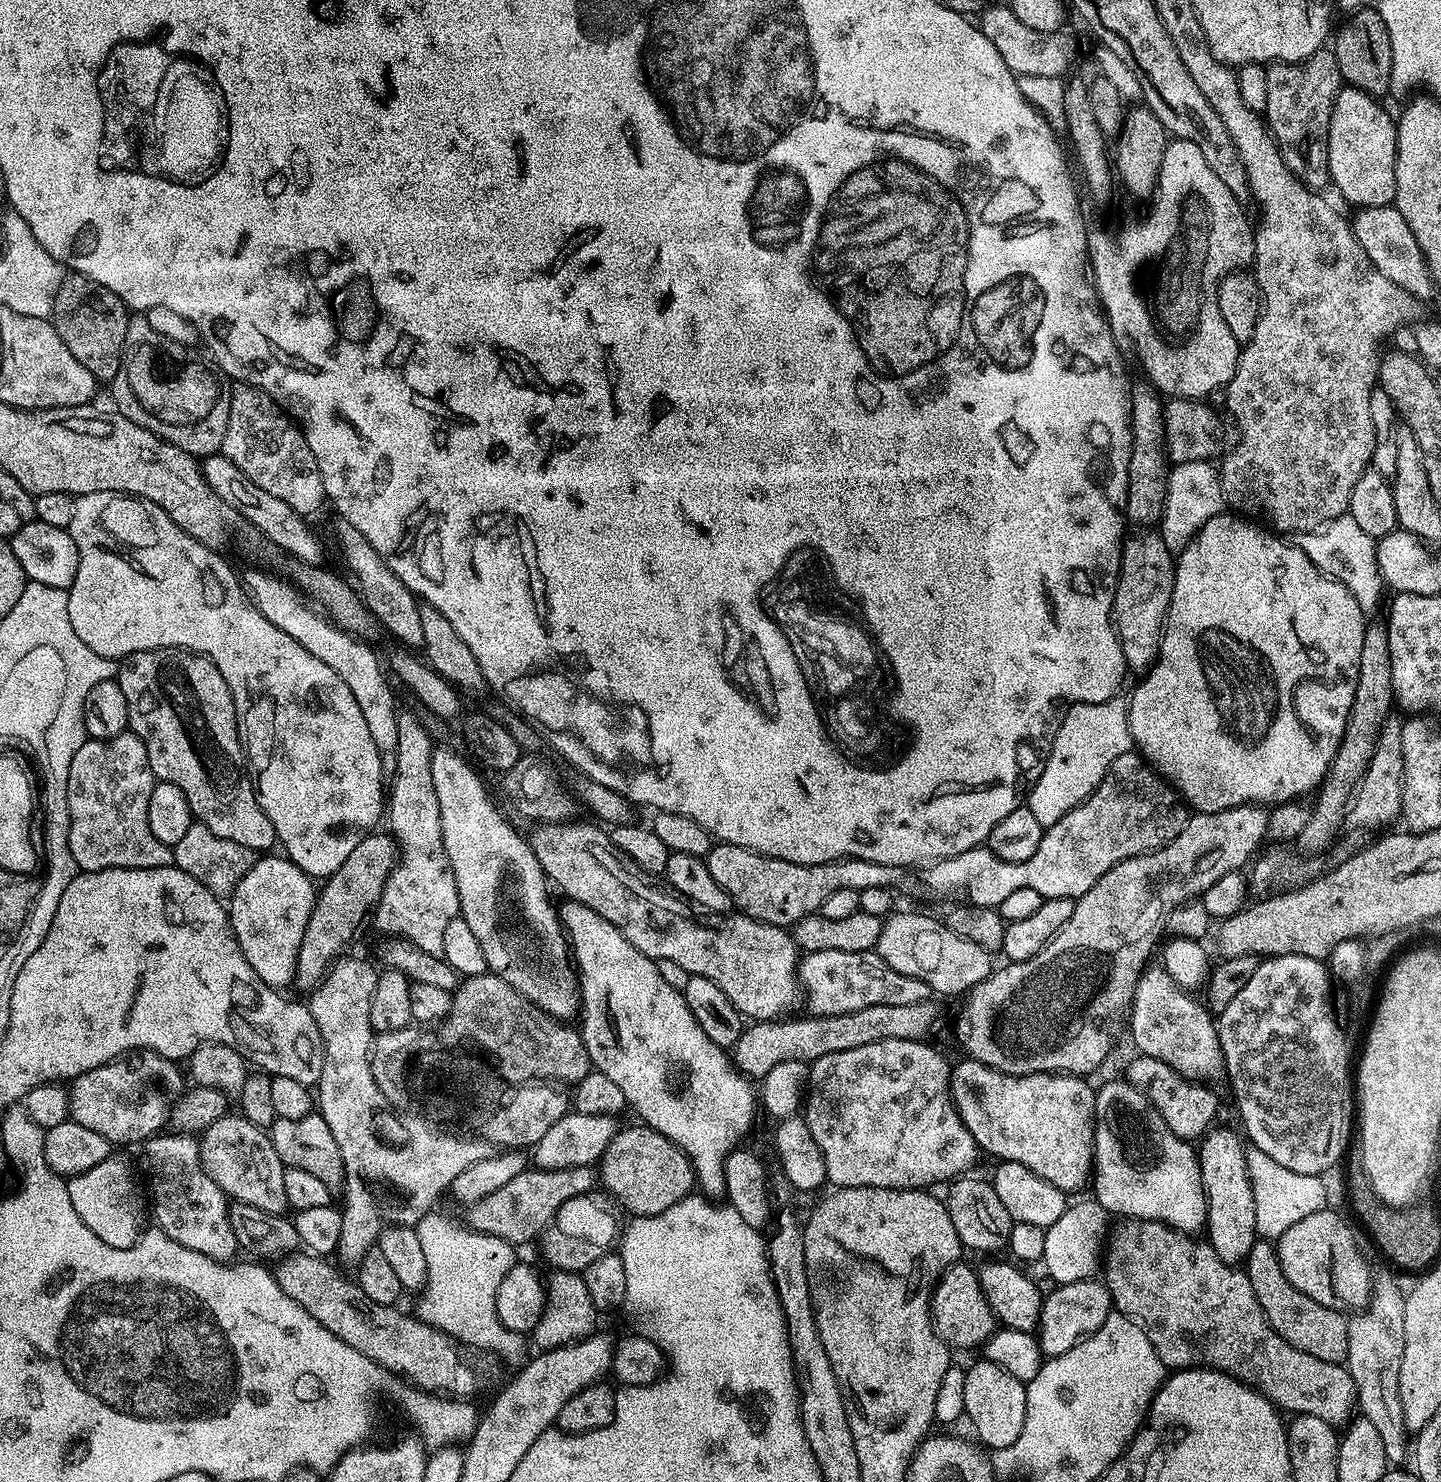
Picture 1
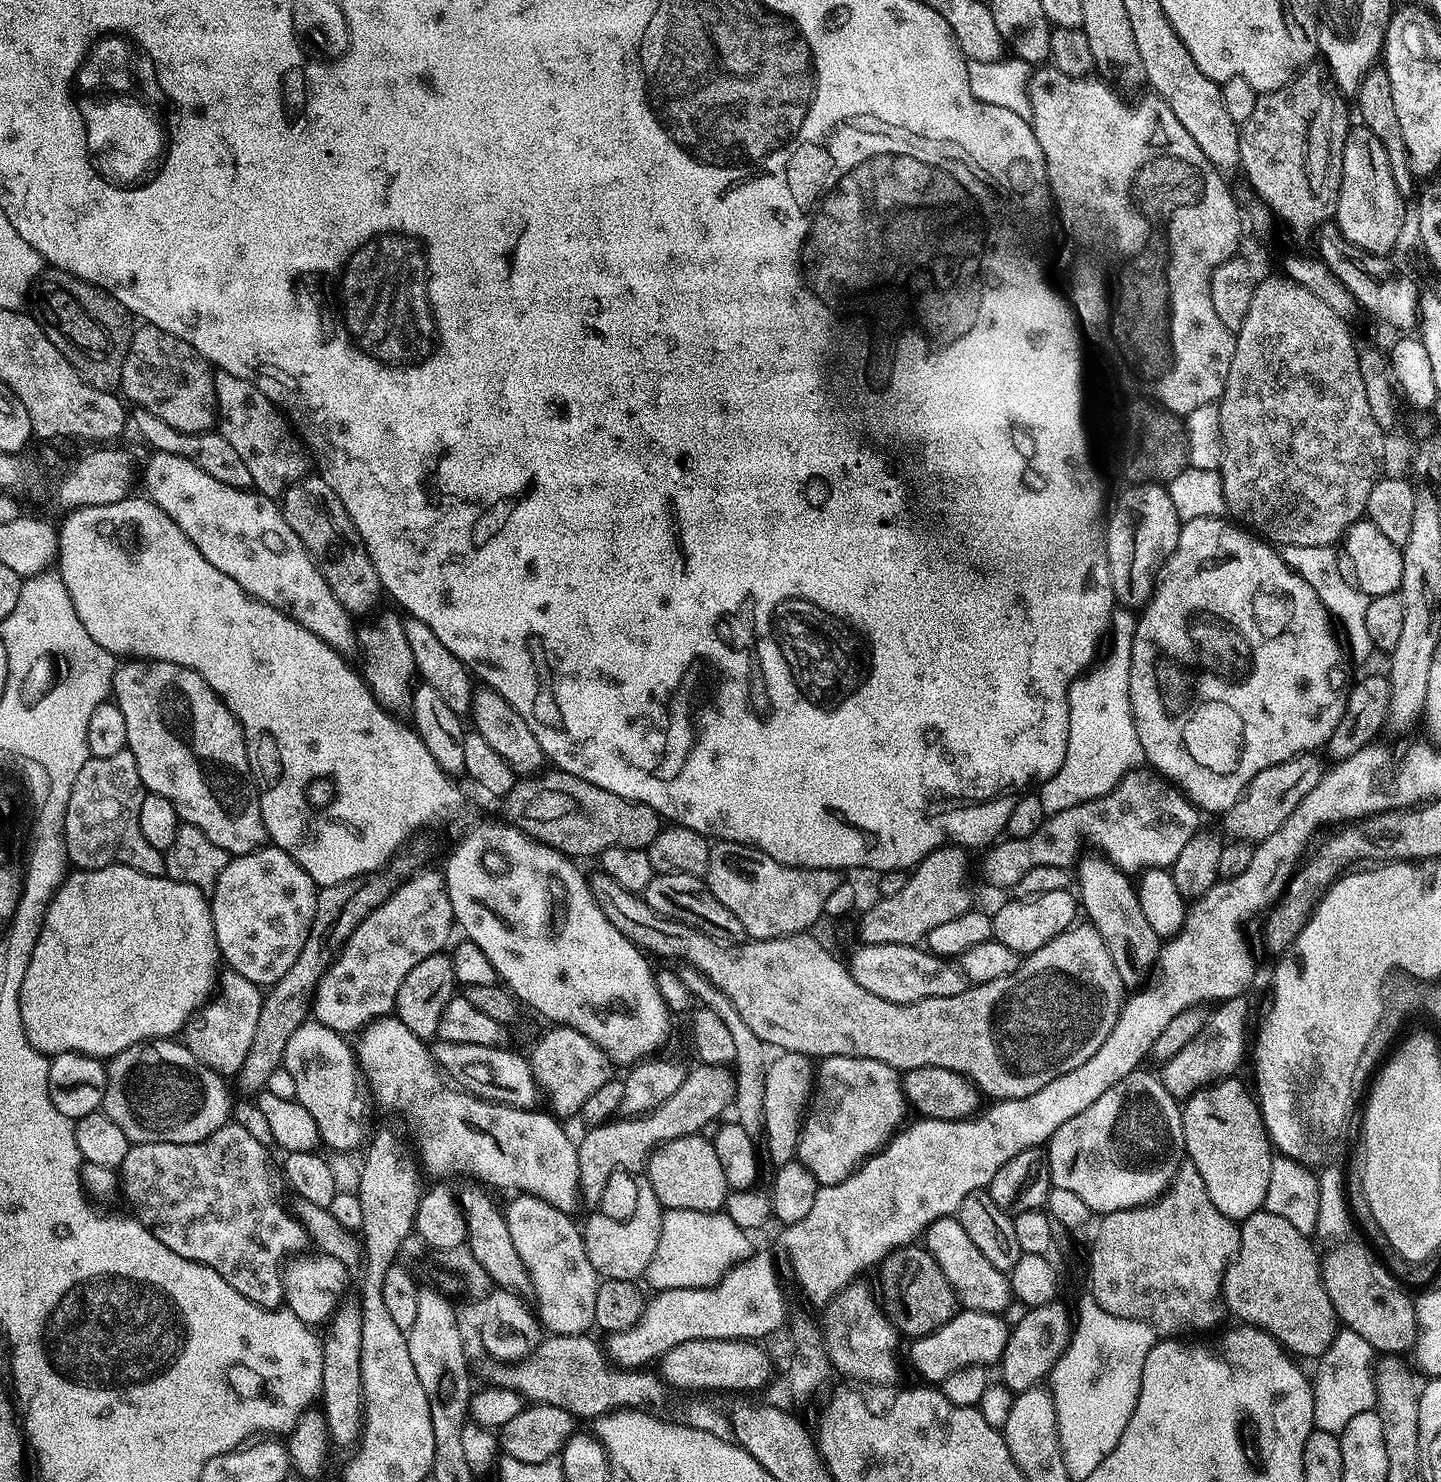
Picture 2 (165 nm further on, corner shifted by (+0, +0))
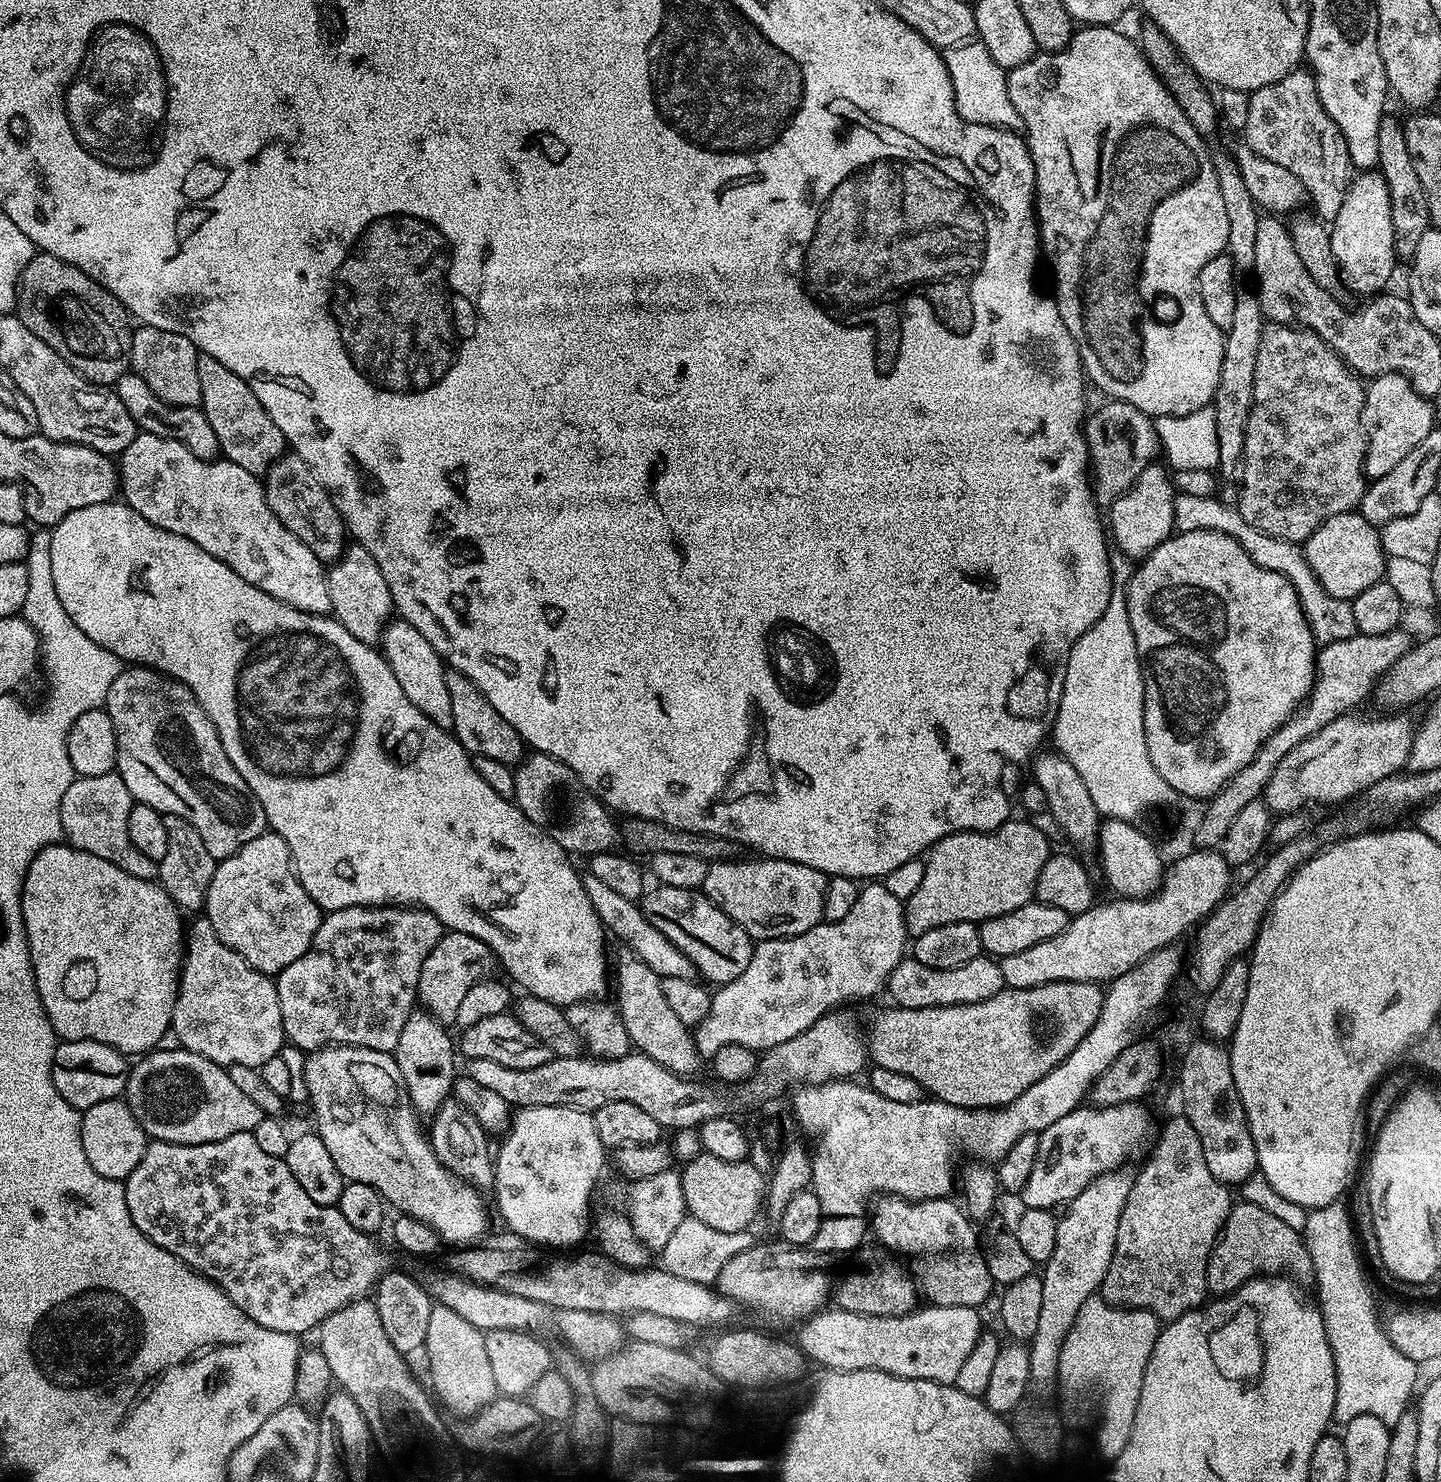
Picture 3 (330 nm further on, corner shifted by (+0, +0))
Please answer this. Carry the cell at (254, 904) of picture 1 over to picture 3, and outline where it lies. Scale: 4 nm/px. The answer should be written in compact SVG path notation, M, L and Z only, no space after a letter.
M271 830L217 863L203 911L223 944L230 946L251 968L273 978L310 950L322 919L321 908L296 877L286 842Z

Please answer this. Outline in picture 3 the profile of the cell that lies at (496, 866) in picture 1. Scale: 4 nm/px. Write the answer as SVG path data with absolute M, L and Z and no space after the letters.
M399 618L393 619L388 627L384 629L382 637L382 655L388 661L390 670L394 670L394 678L398 678L398 686L406 693L406 698L430 718L442 729L451 729L454 722L454 710L450 707L450 693L446 690L444 673L446 665L440 658L440 654L414 630L406 621Z

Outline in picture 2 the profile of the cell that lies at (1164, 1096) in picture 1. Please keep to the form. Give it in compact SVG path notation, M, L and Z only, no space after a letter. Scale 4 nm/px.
M1247 995L1235 996L1217 1003L1216 1009L1208 1012L1208 1021L1202 1030L1178 1054L1163 1061L1162 1079L1166 1090L1177 1098L1193 1096L1200 1088L1215 1084L1218 1080L1232 1078L1237 1075L1240 1063L1244 1060L1244 1018L1248 1014Z

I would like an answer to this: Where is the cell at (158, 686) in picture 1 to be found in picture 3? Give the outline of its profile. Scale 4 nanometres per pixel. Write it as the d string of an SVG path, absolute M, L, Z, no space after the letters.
M143 666L125 667L118 674L118 678L114 678L108 696L103 702L103 707L108 711L110 718L114 722L114 734L116 735L115 771L119 772L122 782L126 782L126 790L130 790L135 803L150 806L164 816L186 818L186 822L190 822L190 826L194 826L194 830L198 830L198 838L202 838L202 842L206 842L206 850L210 850L210 854L217 862L226 859L228 856L233 856L242 846L246 846L246 842L254 842L254 838L258 838L266 831L268 819L262 810L262 802L258 802L258 798L254 798L254 794L250 790L250 786L242 778L242 774L238 774L238 770L234 770L234 762L230 762L230 758L226 758L226 750L222 750L222 742L214 722L210 722L206 710L202 710L202 706L196 701L192 691L181 680L166 676L163 672L157 672L155 668Z

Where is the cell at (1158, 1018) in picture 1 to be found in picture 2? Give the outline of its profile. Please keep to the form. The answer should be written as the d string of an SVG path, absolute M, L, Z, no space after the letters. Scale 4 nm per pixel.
M1091 854L1079 861L1074 870L1074 880L1080 883L1078 900L1087 923L1098 930L1102 942L1106 942L1106 950L1110 950L1110 958L1114 958L1114 966L1125 986L1132 984L1136 972L1144 972L1147 968L1155 969L1160 958L1162 937L1154 934L1150 922L1142 914L1142 906L1138 902L1136 888L1130 881L1129 873L1122 872L1098 854Z

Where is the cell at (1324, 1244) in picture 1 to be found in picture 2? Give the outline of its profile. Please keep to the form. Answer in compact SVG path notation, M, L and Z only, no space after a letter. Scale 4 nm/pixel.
M1340 1242L1337 1248L1332 1248L1322 1256L1322 1279L1324 1282L1324 1289L1326 1294L1330 1294L1330 1302L1334 1306L1336 1311L1336 1319L1347 1331L1353 1332L1354 1334L1362 1334L1362 1338L1366 1338L1366 1342L1370 1342L1370 1346L1377 1353L1380 1354L1404 1354L1404 1351L1411 1349L1416 1343L1416 1306L1413 1297L1407 1296L1405 1285L1401 1283L1399 1279L1381 1261L1378 1259L1377 1253L1373 1251L1367 1243L1364 1244L1344 1244L1348 1242Z

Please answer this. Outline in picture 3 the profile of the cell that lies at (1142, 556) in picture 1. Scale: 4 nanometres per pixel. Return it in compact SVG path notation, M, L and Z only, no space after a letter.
M1153 462L1130 487L1110 506L1110 536L1115 547L1129 558L1143 558L1173 535L1176 523L1176 493L1172 488L1169 469L1163 463Z

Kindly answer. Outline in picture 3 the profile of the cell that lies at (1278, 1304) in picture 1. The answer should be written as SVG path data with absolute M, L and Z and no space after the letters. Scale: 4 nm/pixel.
M1236 1202L1233 1203L1230 1214L1224 1223L1224 1229L1220 1231L1220 1238L1212 1247L1212 1253L1208 1259L1208 1269L1206 1270L1208 1291L1216 1298L1230 1296L1247 1284L1249 1280L1257 1279L1258 1274L1283 1274L1288 1278L1293 1278L1292 1276L1311 1277L1313 1275L1312 1259L1301 1233L1286 1226L1286 1222L1274 1218L1274 1214L1269 1214L1267 1210L1262 1210L1259 1206Z

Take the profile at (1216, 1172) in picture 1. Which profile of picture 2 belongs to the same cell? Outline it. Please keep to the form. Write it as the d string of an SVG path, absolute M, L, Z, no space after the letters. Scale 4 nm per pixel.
M1225 1078L1216 1081L1215 1084L1209 1084L1206 1088L1200 1088L1193 1096L1187 1097L1182 1104L1182 1115L1184 1117L1184 1150L1187 1159L1198 1170L1198 1174L1202 1174L1202 1182L1206 1182L1206 1194L1210 1194L1210 1202L1214 1202L1214 1206L1218 1206L1218 1210L1231 1220L1237 1222L1246 1219L1250 1214L1261 1211L1264 1208L1264 1199L1266 1198L1266 1190L1270 1186L1270 1166L1274 1159L1274 1145L1268 1138L1268 1131L1264 1125L1264 1119L1260 1113L1260 1105L1257 1097L1244 1089L1244 1084L1240 1078Z

